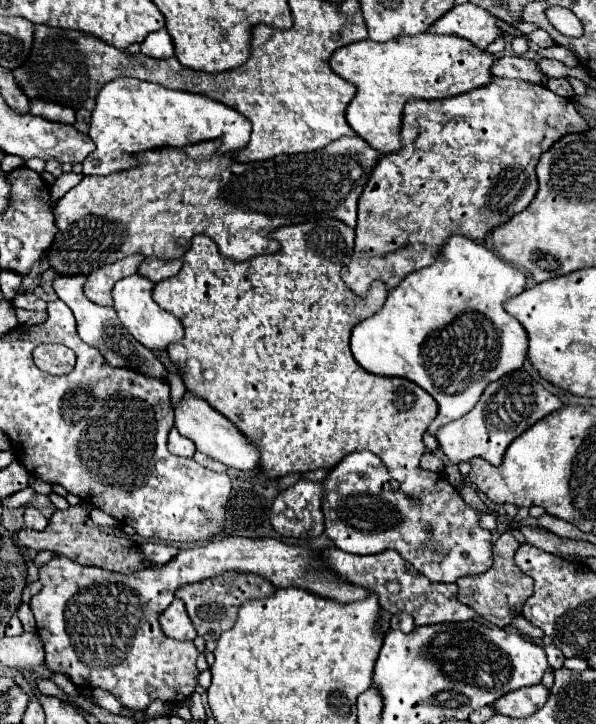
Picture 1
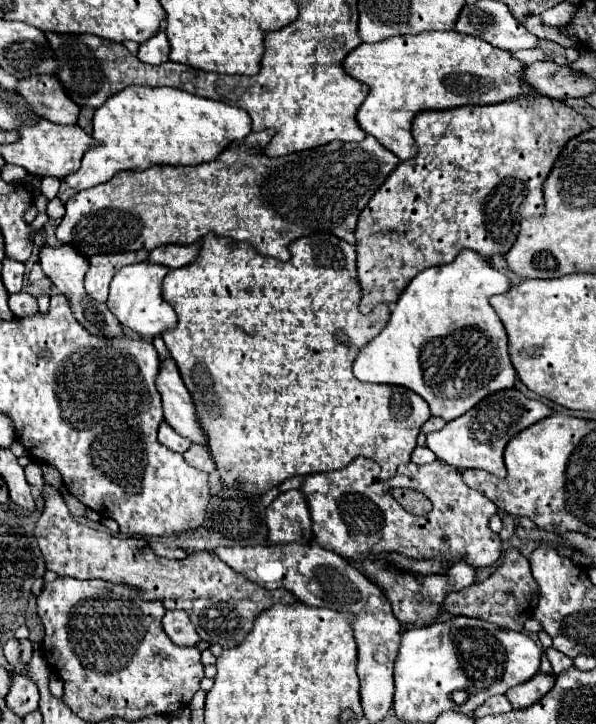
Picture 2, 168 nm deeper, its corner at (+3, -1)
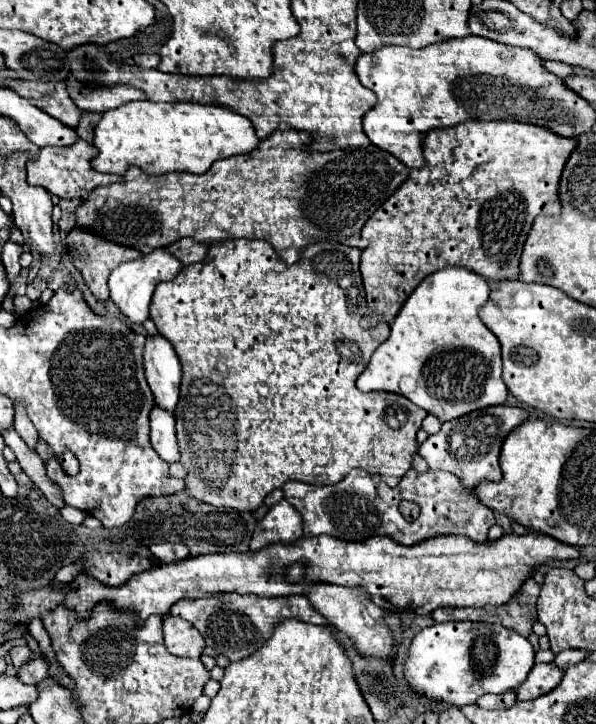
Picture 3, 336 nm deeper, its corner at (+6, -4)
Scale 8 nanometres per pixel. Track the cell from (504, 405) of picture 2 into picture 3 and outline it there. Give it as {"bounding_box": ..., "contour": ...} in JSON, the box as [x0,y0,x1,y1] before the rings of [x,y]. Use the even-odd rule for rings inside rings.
{"bounding_box":[419,406,529,490],"contour":[[[489,406],[483,410],[475,410],[471,414],[445,422],[437,434],[429,436],[419,446],[419,454],[427,460],[429,468],[447,470],[459,476],[469,490],[473,490],[481,480],[499,482],[503,476],[499,468],[501,444],[507,438],[507,434],[519,424],[523,424],[525,420],[529,420],[529,412],[523,408]]]}

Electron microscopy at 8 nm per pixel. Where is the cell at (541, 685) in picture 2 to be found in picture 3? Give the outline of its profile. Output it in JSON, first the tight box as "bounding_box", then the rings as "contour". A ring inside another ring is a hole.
{"bounding_box":[515,664,563,700],"contour":[[[535,664],[529,672],[527,680],[515,690],[517,700],[533,700],[547,692],[551,692],[563,678],[563,670],[555,668],[555,664]]]}

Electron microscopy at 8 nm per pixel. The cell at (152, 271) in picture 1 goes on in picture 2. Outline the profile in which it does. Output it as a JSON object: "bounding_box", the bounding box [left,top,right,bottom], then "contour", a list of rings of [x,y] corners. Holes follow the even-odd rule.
{"bounding_box":[148,243,200,269],"contour":[[[192,243],[192,245],[162,245],[162,247],[156,247],[150,253],[148,261],[166,265],[170,269],[184,267],[184,265],[190,265],[190,263],[196,261],[198,249],[200,249],[198,243]]]}

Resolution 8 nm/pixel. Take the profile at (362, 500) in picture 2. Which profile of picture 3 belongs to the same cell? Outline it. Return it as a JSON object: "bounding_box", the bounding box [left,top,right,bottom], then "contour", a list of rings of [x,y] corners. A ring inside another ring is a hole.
{"bounding_box":[283,470,495,546],"contour":[[[351,470],[341,482],[333,484],[333,486],[311,486],[305,482],[287,482],[283,486],[285,498],[287,502],[303,516],[303,534],[307,538],[319,536],[319,534],[329,534],[341,540],[351,540],[351,542],[361,542],[367,540],[371,536],[387,536],[391,540],[397,540],[403,546],[415,546],[419,542],[425,542],[427,538],[437,538],[437,536],[445,536],[445,534],[455,534],[455,536],[465,536],[473,542],[489,542],[487,532],[489,528],[495,524],[495,516],[493,510],[489,510],[487,506],[483,506],[471,492],[467,492],[467,488],[463,488],[463,482],[445,470],[425,470],[425,472],[417,472],[417,470],[409,470],[395,488],[389,488],[385,482],[379,480],[377,474],[371,474],[367,470]],[[401,500],[411,500],[415,504],[421,506],[421,514],[417,520],[409,522],[401,516],[399,502]]]}

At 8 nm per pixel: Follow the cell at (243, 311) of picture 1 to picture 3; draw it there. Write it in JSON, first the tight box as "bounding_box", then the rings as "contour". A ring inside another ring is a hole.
{"bounding_box":[151,238,427,512],"contour":[[[241,238],[241,240],[215,242],[209,246],[207,254],[209,256],[203,262],[195,266],[185,266],[173,280],[157,284],[153,302],[151,302],[151,320],[155,322],[159,334],[173,344],[183,370],[181,398],[175,408],[175,420],[177,420],[177,438],[181,446],[181,464],[185,464],[189,472],[185,478],[187,492],[195,496],[197,500],[213,504],[217,508],[235,508],[239,512],[243,510],[251,512],[263,504],[269,492],[273,492],[275,488],[281,488],[287,480],[325,486],[325,484],[335,484],[343,480],[353,468],[371,470],[373,474],[379,474],[387,486],[397,486],[399,476],[403,476],[411,468],[411,458],[417,452],[415,434],[421,428],[421,422],[427,416],[427,412],[415,406],[411,400],[403,398],[401,394],[361,392],[355,386],[355,380],[367,366],[371,354],[389,336],[389,330],[377,330],[377,328],[365,330],[359,326],[359,320],[365,314],[365,302],[357,300],[359,290],[355,290],[353,284],[357,284],[359,280],[353,280],[353,278],[361,278],[359,274],[361,250],[339,244],[339,242],[317,242],[303,248],[297,264],[285,266],[285,262],[277,258],[271,244],[263,240]]]}

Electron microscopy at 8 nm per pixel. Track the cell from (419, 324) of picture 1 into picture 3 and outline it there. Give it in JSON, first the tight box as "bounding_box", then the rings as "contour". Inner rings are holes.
{"bounding_box":[357,266,507,422],"contour":[[[447,266],[429,274],[413,290],[397,318],[391,322],[391,336],[373,352],[367,368],[357,378],[357,388],[363,392],[383,390],[401,394],[437,416],[441,422],[459,418],[473,410],[503,404],[507,398],[507,386],[501,378],[501,344],[479,318],[479,308],[489,300],[489,294],[489,282],[465,266]]]}

